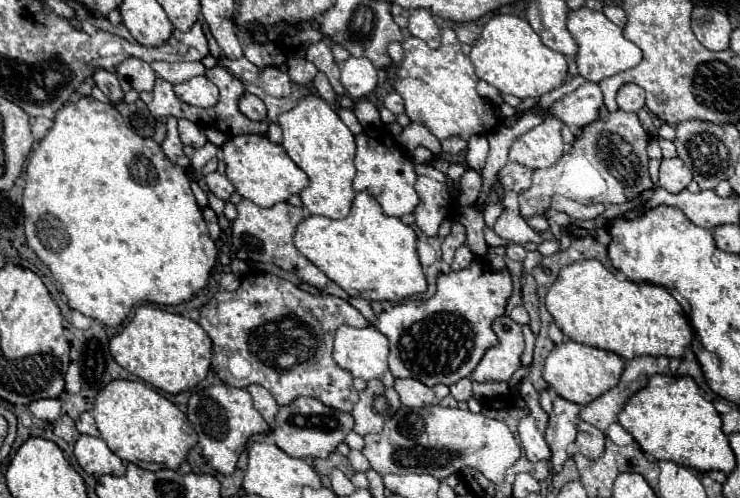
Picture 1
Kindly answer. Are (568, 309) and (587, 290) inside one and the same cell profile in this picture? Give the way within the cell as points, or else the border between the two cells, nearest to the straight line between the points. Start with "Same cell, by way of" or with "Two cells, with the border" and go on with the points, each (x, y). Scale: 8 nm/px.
Same cell, by way of (577, 299)

